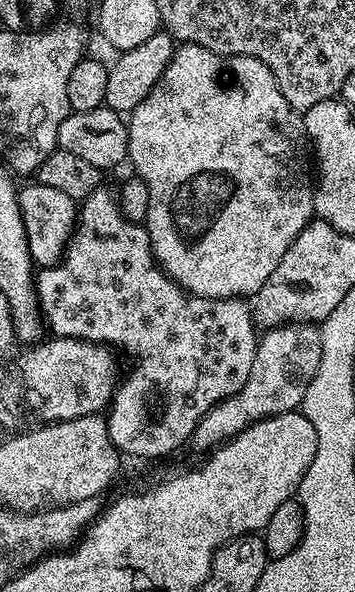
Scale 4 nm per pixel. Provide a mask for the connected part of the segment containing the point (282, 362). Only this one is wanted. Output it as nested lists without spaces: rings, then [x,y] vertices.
[[[298,321],[268,328],[260,336],[247,385],[243,385],[239,393],[217,403],[202,417],[193,430],[192,442],[204,449],[216,449],[261,419],[298,410],[307,393],[307,385],[311,385],[315,377],[315,369],[319,369],[320,352],[321,333],[312,323]]]

